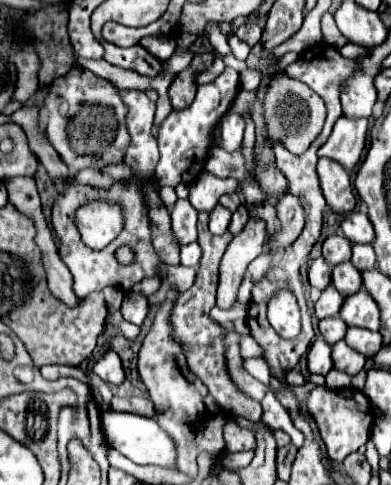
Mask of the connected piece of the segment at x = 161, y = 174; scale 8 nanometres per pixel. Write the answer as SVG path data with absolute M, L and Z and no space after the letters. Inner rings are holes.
M225 69L225 73L221 73L215 81L199 85L199 91L195 95L195 101L191 103L191 107L181 109L181 111L171 111L167 115L167 119L161 123L159 129L159 153L161 159L155 167L155 177L159 181L159 185L169 185L169 187L177 187L179 183L191 185L204 170L203 161L205 155L209 153L213 141L211 141L211 133L217 127L217 123L221 121L221 117L229 111L229 107L233 105L235 97L239 93L239 73L233 69Z

